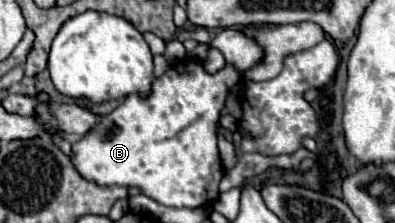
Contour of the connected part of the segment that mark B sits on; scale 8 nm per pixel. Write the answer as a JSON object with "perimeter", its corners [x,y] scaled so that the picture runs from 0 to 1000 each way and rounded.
{"perimeter":[[[767,94],[752,112],[630,112],[615,130],[625,166],[651,166],[651,202],[671,220],[671,256],[661,256],[661,291],[641,291],[630,327],[600,327],[590,291],[570,283],[565,309],[549,327],[519,327],[514,283],[499,265],[463,265],[448,291],[433,291],[408,345],[382,372],[382,408],[372,435],[337,417],[316,444],[306,480],[286,507],[251,534],[251,552],[210,614],[205,632],[185,641],[185,740],[205,776],[205,794],[241,812],[246,830],[281,839],[281,830],[322,830],[322,839],[357,839],[362,874],[392,892],[408,919],[428,928],[504,928],[534,919],[549,892],[549,830],[570,776],[554,668],[549,668],[549,543],[570,480],[580,399],[595,390],[605,363],[676,363],[711,327],[711,274],[732,256],[732,238],[757,238],[772,220],[797,211],[823,175],[823,139],[787,94]]]}

